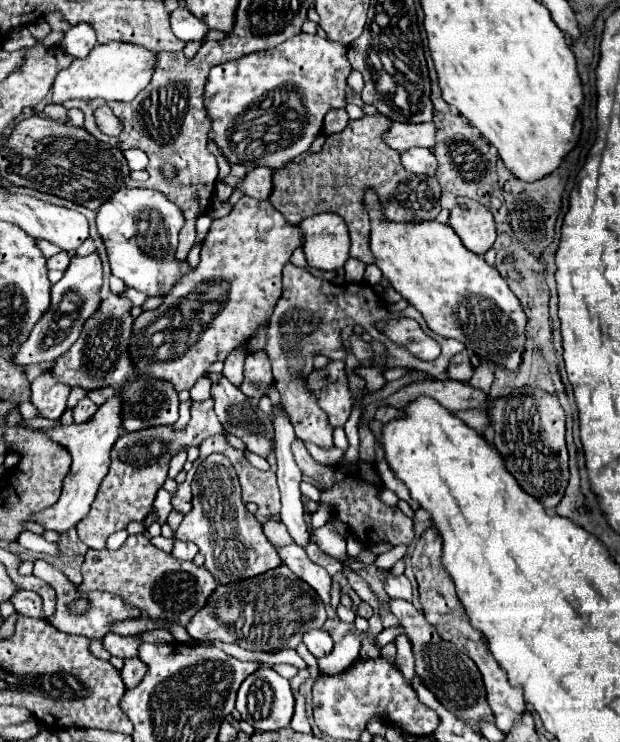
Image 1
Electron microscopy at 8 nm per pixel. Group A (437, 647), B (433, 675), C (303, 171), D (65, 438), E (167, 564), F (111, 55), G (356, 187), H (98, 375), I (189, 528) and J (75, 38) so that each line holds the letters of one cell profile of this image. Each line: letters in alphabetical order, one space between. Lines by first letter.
A B
C G
D
E
F
H
I
J

